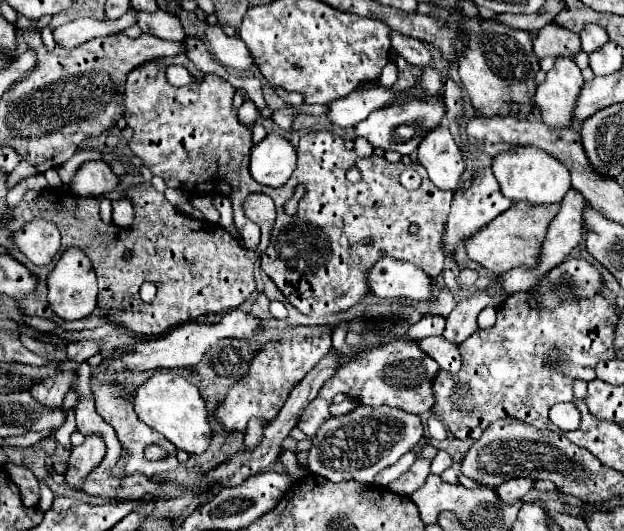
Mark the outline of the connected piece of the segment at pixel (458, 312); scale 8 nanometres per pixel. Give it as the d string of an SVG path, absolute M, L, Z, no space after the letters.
M487 288L477 290L475 294L457 302L457 306L447 316L447 326L443 338L455 344L461 344L473 332L477 332L477 316L485 306L493 306L495 298L489 294Z

